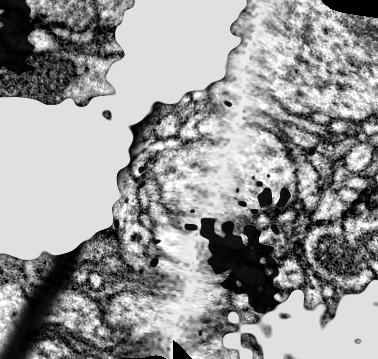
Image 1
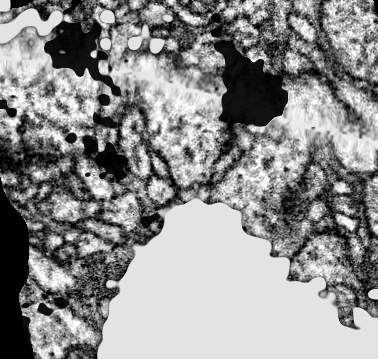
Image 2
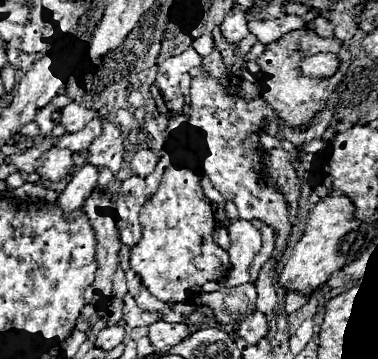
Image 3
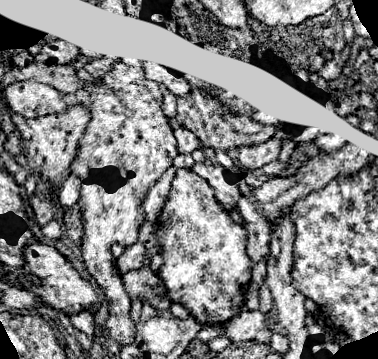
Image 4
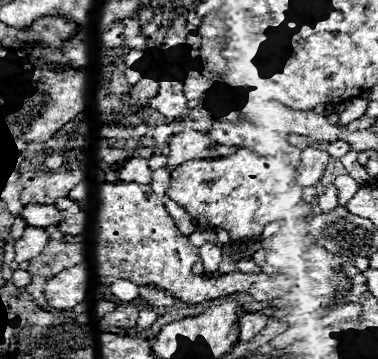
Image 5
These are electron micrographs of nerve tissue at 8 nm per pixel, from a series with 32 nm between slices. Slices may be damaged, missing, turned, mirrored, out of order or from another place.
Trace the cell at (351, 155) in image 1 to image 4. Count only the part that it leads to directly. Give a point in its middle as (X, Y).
(279, 344)

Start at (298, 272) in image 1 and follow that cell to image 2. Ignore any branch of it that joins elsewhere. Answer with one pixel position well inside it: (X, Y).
(245, 32)

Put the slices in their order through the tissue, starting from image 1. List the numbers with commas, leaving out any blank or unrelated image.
1, 3, 2, 5, 4

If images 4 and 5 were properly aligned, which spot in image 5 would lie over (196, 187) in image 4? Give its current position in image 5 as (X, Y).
(187, 178)

